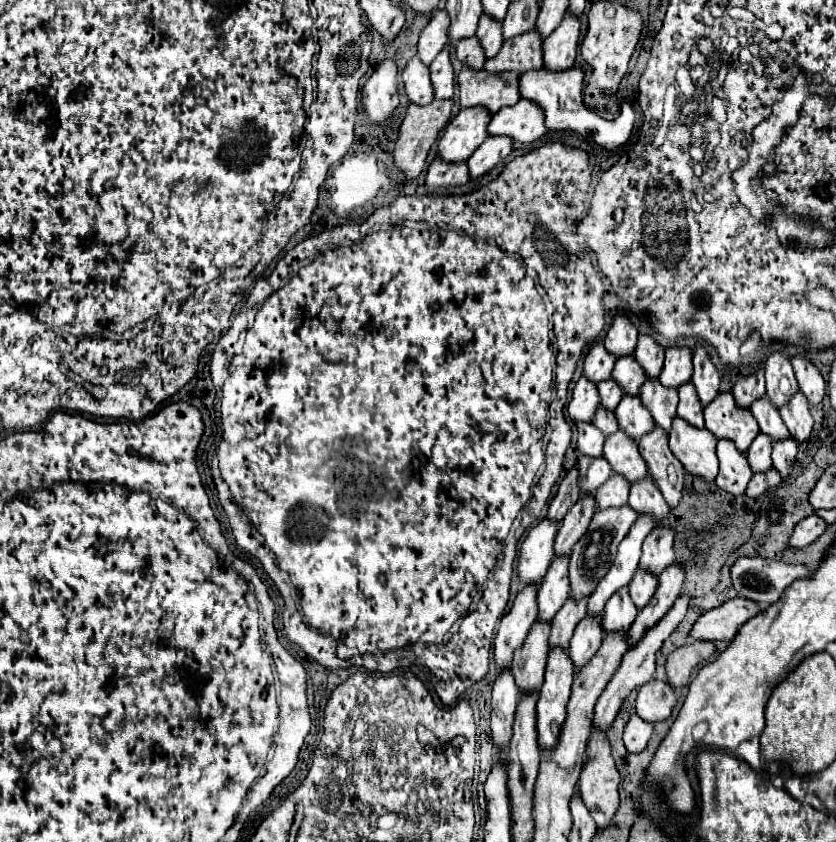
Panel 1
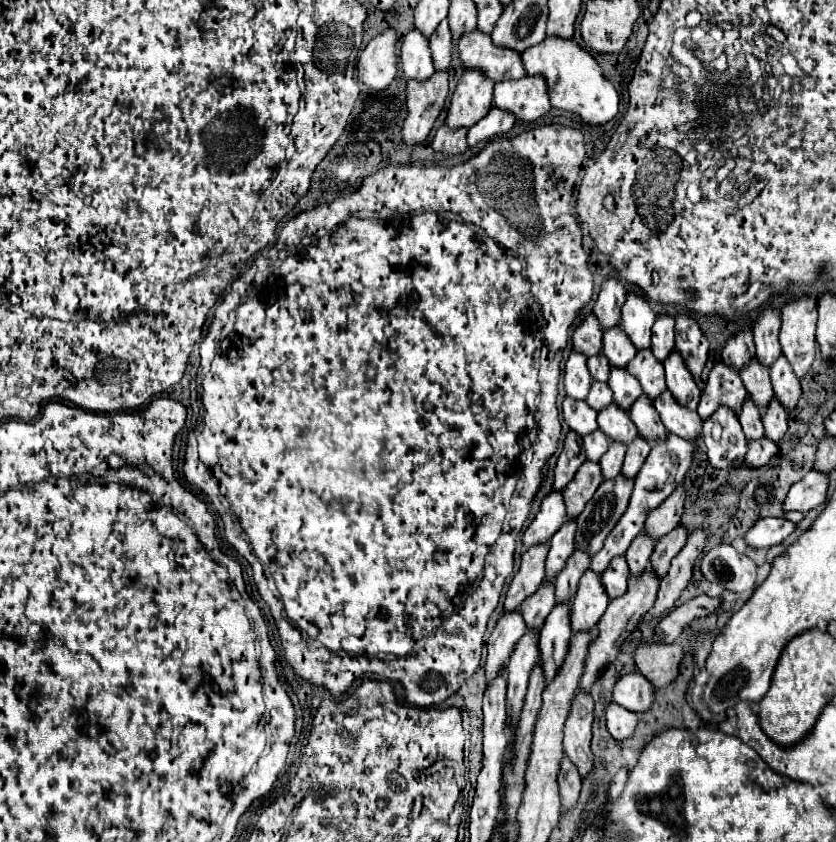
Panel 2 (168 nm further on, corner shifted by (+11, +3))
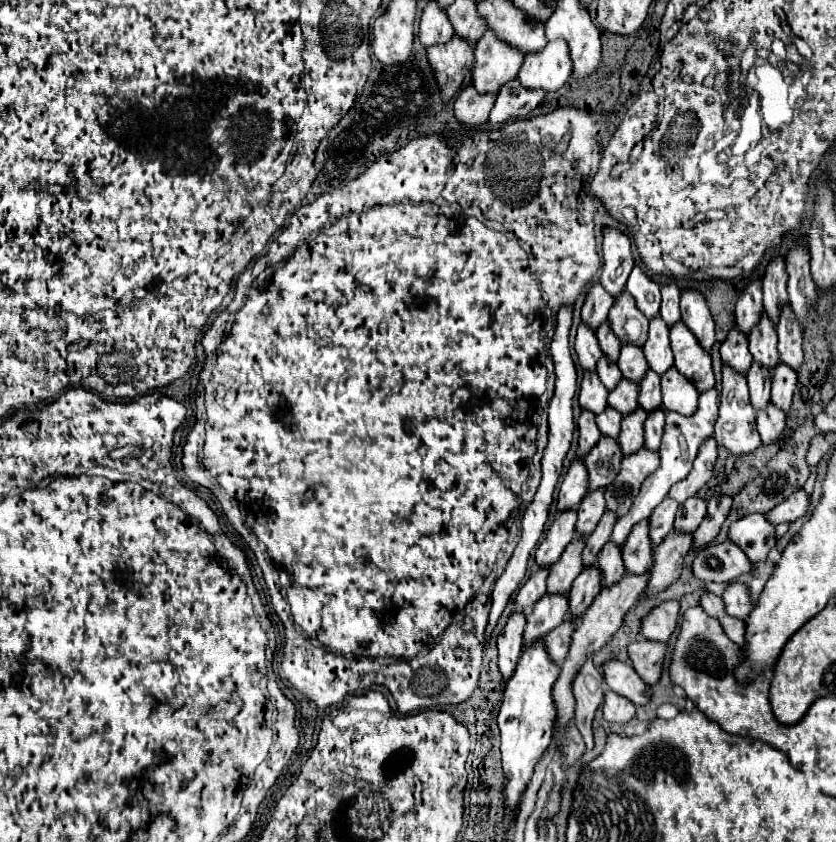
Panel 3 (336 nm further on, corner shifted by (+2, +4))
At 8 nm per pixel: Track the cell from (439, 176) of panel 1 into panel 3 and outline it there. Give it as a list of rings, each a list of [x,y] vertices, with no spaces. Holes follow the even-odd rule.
[[[469,82],[455,98],[453,102],[453,108],[455,108],[455,118],[459,122],[467,122],[469,126],[477,126],[477,124],[483,124],[493,108],[493,102],[495,102],[497,94],[495,92],[477,92],[473,82]]]

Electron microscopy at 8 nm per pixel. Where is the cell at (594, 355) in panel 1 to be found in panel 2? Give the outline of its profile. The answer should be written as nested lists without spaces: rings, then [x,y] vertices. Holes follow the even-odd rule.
[[[594,315],[586,317],[572,335],[574,351],[582,353],[584,357],[594,357],[602,353],[602,329],[598,327],[598,319]]]

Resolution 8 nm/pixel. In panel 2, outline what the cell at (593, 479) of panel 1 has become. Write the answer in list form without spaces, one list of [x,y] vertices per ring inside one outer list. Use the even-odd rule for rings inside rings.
[[[598,429],[594,431],[594,435],[586,435],[586,439],[584,439],[586,459],[592,461],[592,463],[598,463],[598,459],[608,451],[608,445],[610,445],[610,441]]]

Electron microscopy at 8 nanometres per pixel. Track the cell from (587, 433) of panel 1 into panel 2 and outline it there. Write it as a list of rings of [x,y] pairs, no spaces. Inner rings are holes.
[[[564,399],[562,403],[564,409],[564,421],[566,425],[578,433],[580,437],[586,437],[590,433],[594,433],[594,429],[598,429],[596,423],[596,411],[590,411],[590,407],[586,407],[586,403],[574,403],[574,399]]]

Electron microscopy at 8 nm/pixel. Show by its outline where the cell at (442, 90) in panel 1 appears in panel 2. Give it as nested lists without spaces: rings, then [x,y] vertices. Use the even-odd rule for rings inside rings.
[[[446,19],[438,25],[438,29],[434,31],[434,35],[430,37],[430,53],[432,53],[432,61],[434,61],[434,69],[436,71],[448,71],[450,67],[450,55],[452,55],[452,35],[448,29]]]

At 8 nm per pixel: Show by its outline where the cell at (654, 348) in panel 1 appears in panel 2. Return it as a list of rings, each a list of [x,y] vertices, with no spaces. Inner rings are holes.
[[[628,295],[626,305],[622,307],[622,331],[628,335],[638,351],[650,347],[654,321],[656,315],[646,299],[638,295]]]

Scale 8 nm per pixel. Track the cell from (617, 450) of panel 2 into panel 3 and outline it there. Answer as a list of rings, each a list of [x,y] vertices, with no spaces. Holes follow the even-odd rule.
[[[637,406],[635,412],[627,414],[621,422],[621,434],[619,434],[619,444],[621,444],[621,450],[623,454],[633,454],[635,450],[639,450],[643,444],[645,444],[645,438],[643,438],[643,422],[647,418],[647,412]]]

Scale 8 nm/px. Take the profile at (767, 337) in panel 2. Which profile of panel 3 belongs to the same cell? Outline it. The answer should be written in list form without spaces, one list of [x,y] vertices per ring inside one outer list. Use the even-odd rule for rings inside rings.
[[[777,256],[771,260],[765,268],[763,276],[763,304],[773,322],[779,320],[779,310],[783,304],[789,302],[787,296],[787,270],[785,270],[785,258]]]

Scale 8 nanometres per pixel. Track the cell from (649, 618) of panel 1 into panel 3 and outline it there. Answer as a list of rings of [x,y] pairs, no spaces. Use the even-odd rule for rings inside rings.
[[[691,496],[677,510],[675,530],[677,532],[695,532],[705,514],[707,514],[707,502],[699,496]]]

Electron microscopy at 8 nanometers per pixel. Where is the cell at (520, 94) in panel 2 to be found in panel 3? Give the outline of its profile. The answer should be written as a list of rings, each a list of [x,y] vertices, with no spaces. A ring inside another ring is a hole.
[[[551,40],[543,50],[529,52],[519,70],[523,86],[557,92],[571,76],[571,56],[565,40]]]

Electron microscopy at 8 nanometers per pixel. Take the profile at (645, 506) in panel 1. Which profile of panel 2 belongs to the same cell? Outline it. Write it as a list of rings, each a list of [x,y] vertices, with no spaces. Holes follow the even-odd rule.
[[[634,439],[634,443],[630,443],[628,451],[626,451],[626,459],[622,465],[622,475],[626,479],[634,479],[638,475],[638,471],[642,469],[646,457],[650,453],[650,447],[644,439]]]

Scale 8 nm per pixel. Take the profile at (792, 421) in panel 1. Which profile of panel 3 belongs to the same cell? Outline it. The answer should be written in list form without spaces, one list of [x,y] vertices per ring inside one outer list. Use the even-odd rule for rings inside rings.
[[[791,304],[783,306],[783,310],[779,314],[777,334],[779,334],[779,356],[781,356],[781,360],[797,370],[803,362],[803,350],[801,350],[803,330],[799,326],[799,320],[793,314]]]

